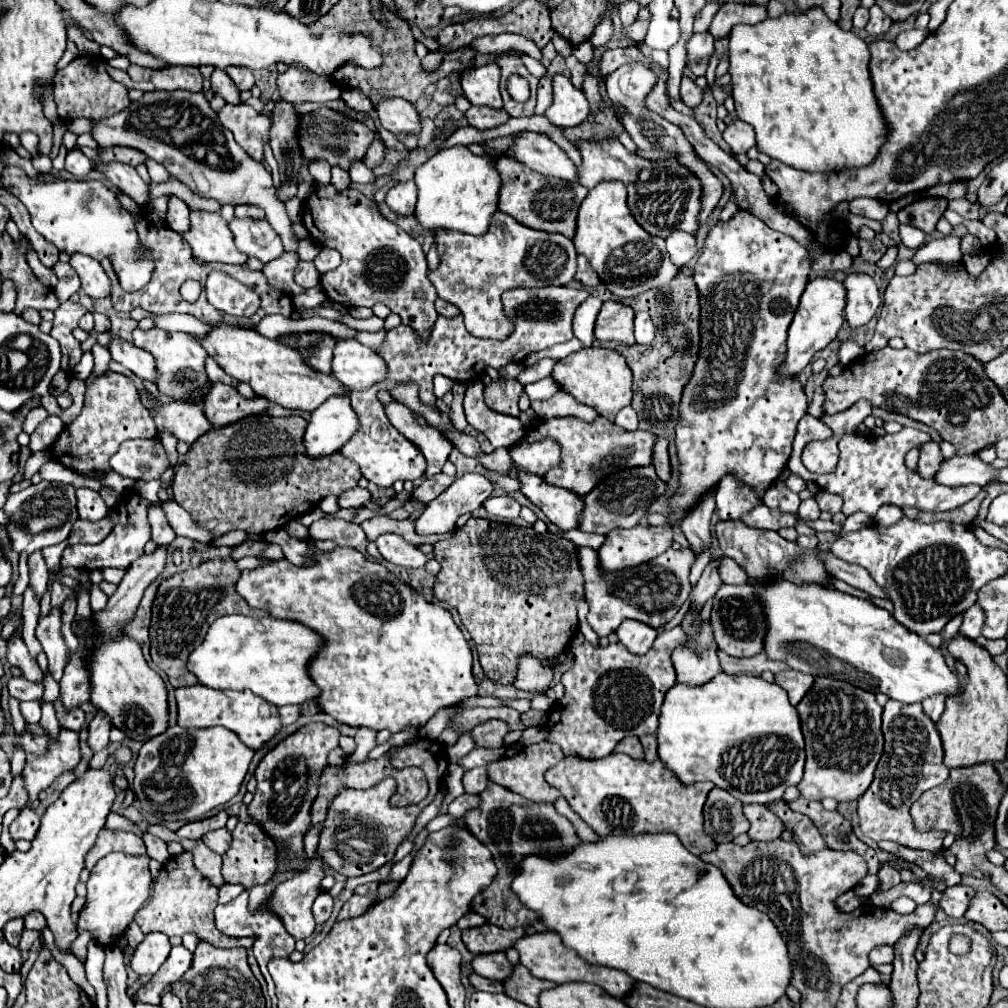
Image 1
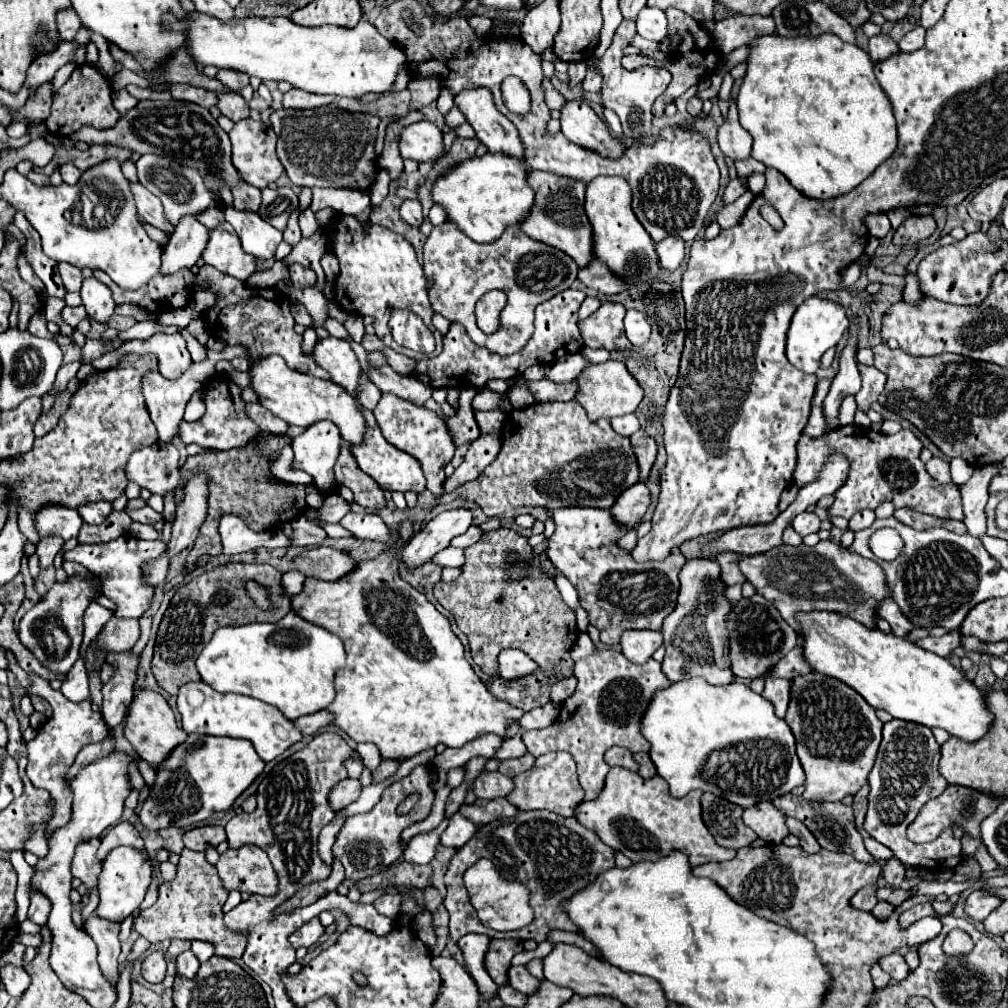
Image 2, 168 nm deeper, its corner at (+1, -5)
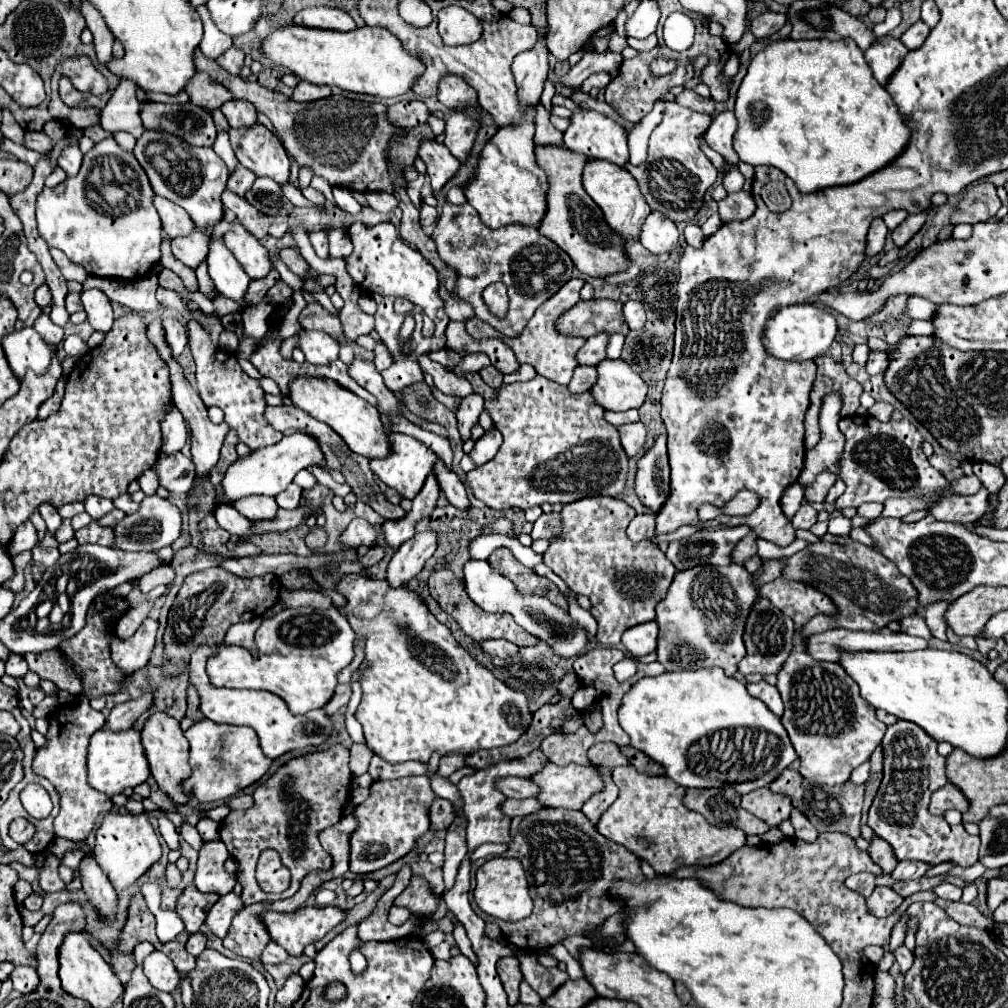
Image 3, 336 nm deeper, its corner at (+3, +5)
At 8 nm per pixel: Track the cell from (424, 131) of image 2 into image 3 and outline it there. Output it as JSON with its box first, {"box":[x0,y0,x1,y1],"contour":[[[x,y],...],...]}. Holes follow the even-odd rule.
{"box":[418,140,460,194],"contour":[[[436,140],[422,142],[418,154],[426,162],[426,166],[428,166],[428,174],[430,174],[430,180],[432,180],[432,190],[436,194],[460,170],[460,162],[450,154],[450,150],[444,144],[438,144]]]}

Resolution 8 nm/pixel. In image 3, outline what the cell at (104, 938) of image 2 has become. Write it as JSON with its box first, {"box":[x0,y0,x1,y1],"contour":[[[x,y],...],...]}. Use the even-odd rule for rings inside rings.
{"box":[78,856,116,920],"contour":[[[84,856],[78,870],[82,880],[82,890],[86,892],[90,902],[100,910],[104,920],[112,920],[116,910],[116,890],[108,882],[104,870],[100,870],[94,856]]]}

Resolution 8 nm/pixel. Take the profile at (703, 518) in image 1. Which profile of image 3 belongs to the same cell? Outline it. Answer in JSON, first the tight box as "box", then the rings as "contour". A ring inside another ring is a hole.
{"box":[656,564,758,676],"contour":[[[742,564],[730,566],[696,566],[674,576],[674,582],[668,588],[664,600],[656,606],[656,622],[660,626],[658,634],[658,662],[666,666],[668,672],[676,672],[682,668],[706,668],[720,666],[726,676],[734,676],[738,670],[738,662],[744,658],[744,622],[748,618],[748,610],[752,610],[752,602],[756,602],[758,592],[752,584],[752,574],[746,572]]]}

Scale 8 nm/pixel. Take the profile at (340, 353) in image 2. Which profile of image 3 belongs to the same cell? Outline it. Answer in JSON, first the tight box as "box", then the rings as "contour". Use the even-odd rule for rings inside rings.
{"box":[296,330,338,364],"contour":[[[302,330],[296,346],[304,352],[310,364],[330,364],[338,360],[338,342],[324,332]]]}

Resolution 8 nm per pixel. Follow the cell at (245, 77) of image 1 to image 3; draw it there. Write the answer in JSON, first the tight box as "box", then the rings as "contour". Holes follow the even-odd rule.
{"box":[216,46,244,74],"contour":[[[230,46],[218,60],[216,60],[224,70],[228,70],[230,74],[240,74],[240,68],[244,66],[244,52]]]}

